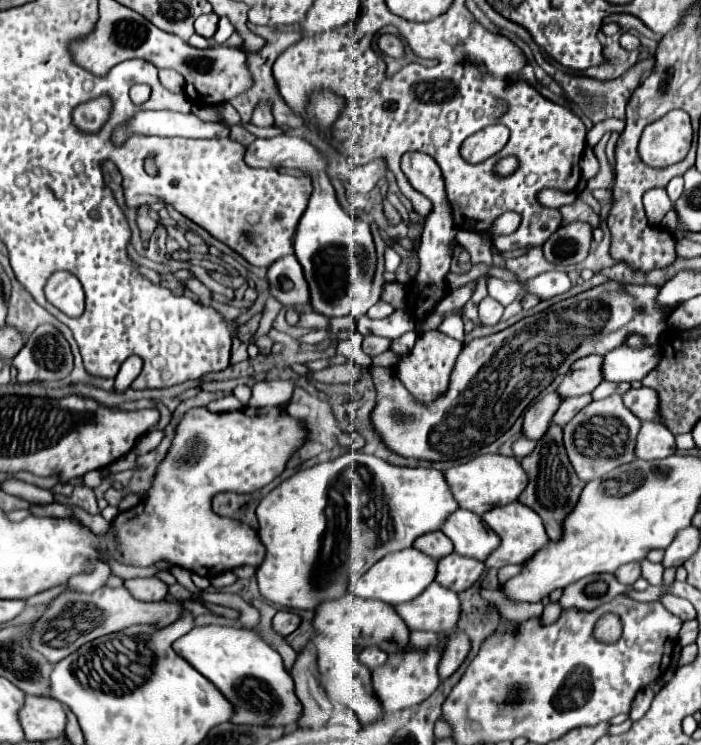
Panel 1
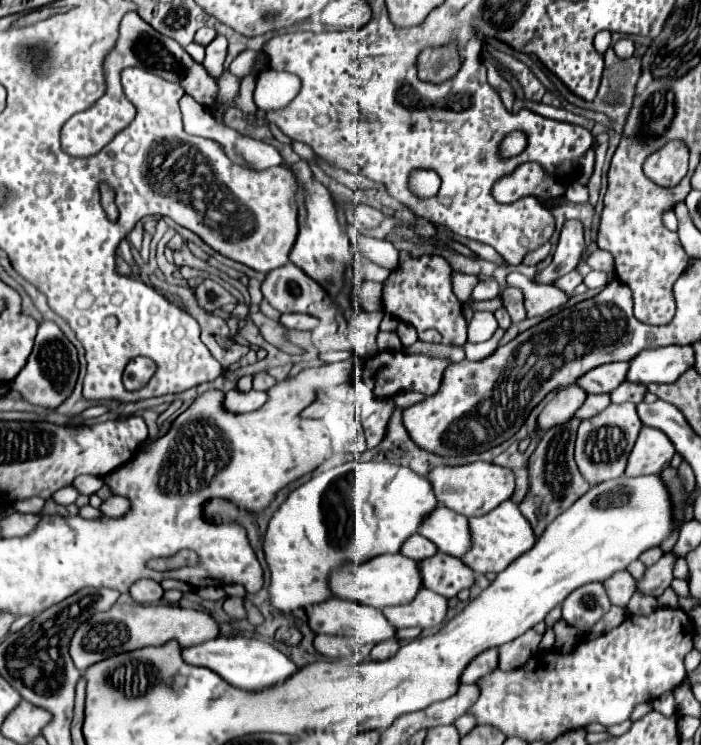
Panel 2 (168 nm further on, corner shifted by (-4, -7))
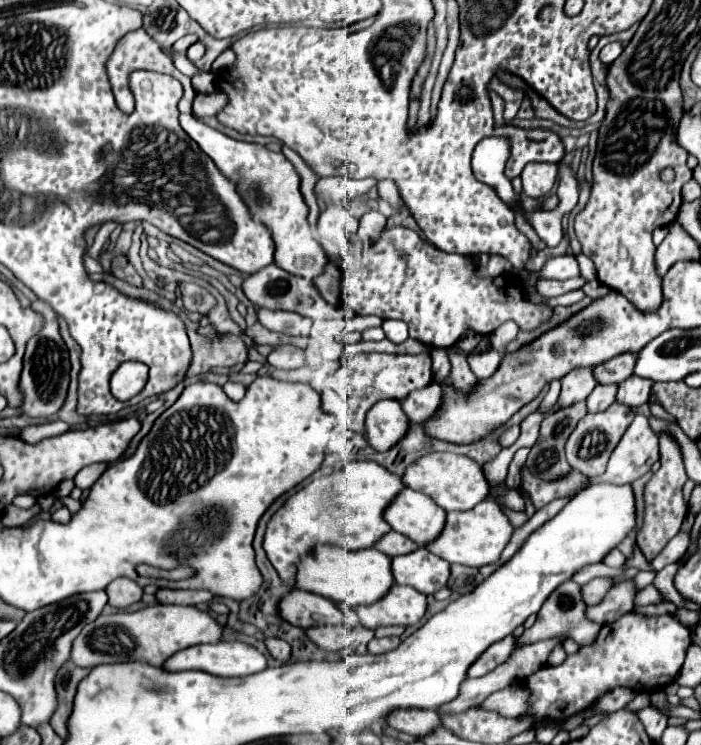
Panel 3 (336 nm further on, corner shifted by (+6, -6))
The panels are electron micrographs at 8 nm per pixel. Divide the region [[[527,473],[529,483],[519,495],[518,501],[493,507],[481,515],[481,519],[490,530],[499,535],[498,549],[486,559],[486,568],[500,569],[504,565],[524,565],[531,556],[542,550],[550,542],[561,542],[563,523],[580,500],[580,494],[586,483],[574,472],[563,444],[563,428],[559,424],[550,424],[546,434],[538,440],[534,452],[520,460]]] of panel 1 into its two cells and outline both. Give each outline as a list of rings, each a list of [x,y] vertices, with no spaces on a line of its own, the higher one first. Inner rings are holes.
[[[550,424],[546,434],[538,440],[534,452],[520,460],[523,470],[527,473],[529,483],[519,495],[518,502],[527,505],[540,515],[546,526],[551,542],[561,542],[563,523],[580,500],[580,494],[586,483],[574,472],[563,444],[563,428],[559,424]]]
[[[518,501],[493,507],[490,511],[484,513],[484,515],[481,515],[481,519],[490,527],[490,530],[499,535],[499,539],[501,540],[498,549],[491,552],[490,557],[486,559],[485,565],[487,569],[500,569],[500,567],[510,565],[511,563],[513,565],[524,565],[531,556],[534,556],[535,553],[538,553],[538,551],[551,542],[540,515]]]

